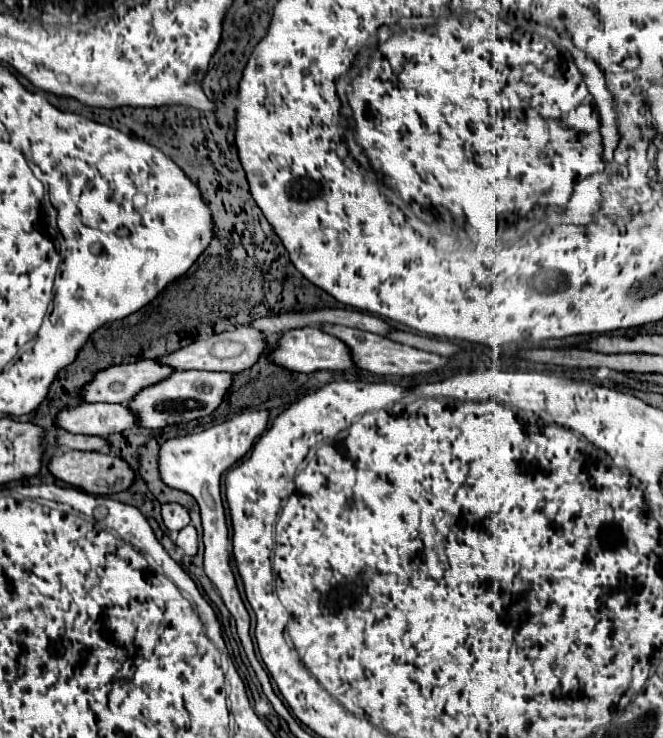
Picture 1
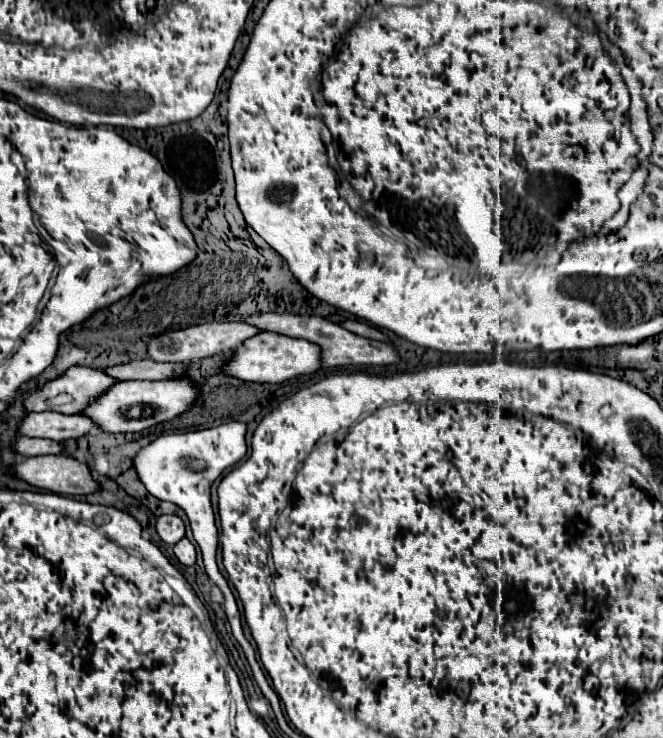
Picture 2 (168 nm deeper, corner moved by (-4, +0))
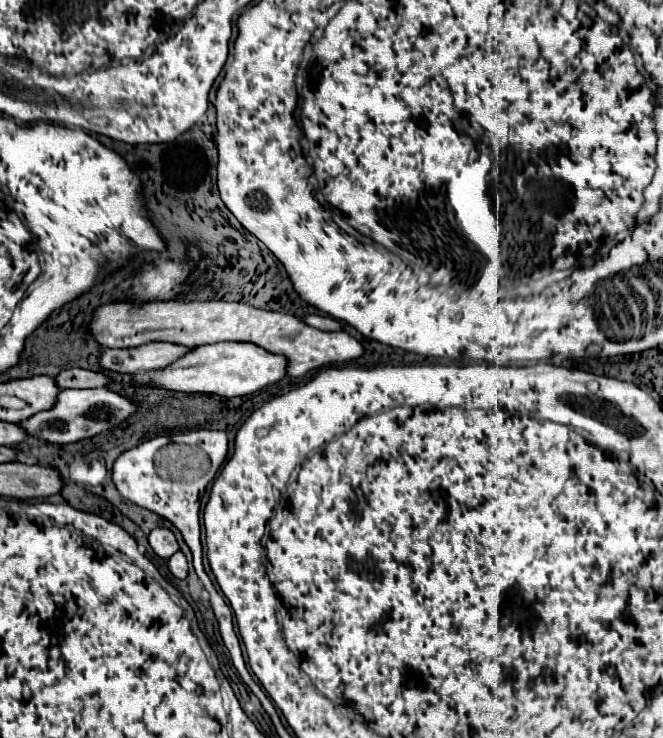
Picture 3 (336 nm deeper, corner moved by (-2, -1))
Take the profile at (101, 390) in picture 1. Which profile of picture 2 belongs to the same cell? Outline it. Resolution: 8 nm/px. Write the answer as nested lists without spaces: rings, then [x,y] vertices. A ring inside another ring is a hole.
[[[71,366],[63,376],[47,382],[43,388],[29,394],[23,400],[23,404],[25,404],[27,412],[55,410],[61,414],[77,414],[77,412],[83,412],[87,406],[91,406],[91,400],[95,402],[95,398],[99,398],[99,394],[105,394],[111,386],[115,386],[115,382],[119,382],[119,380],[111,378],[105,370],[95,370],[95,368],[87,368],[87,366]]]

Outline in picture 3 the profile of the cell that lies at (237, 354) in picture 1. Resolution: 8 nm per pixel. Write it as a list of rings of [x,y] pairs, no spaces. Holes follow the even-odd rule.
[[[65,369],[55,375],[55,383],[59,389],[91,389],[91,387],[105,387],[109,379],[101,371],[95,373],[87,369]]]

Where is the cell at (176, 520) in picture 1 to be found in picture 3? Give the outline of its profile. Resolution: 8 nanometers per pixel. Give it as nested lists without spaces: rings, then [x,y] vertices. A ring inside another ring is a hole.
[[[157,527],[149,533],[149,545],[151,545],[153,553],[161,559],[169,559],[179,549],[175,535],[163,527]]]

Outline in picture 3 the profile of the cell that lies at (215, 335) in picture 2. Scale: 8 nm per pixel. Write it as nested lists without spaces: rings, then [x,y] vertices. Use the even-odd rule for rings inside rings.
[[[147,343],[135,349],[107,349],[99,357],[101,371],[115,373],[139,373],[157,367],[167,367],[175,359],[183,357],[189,349],[177,347],[173,343]]]

